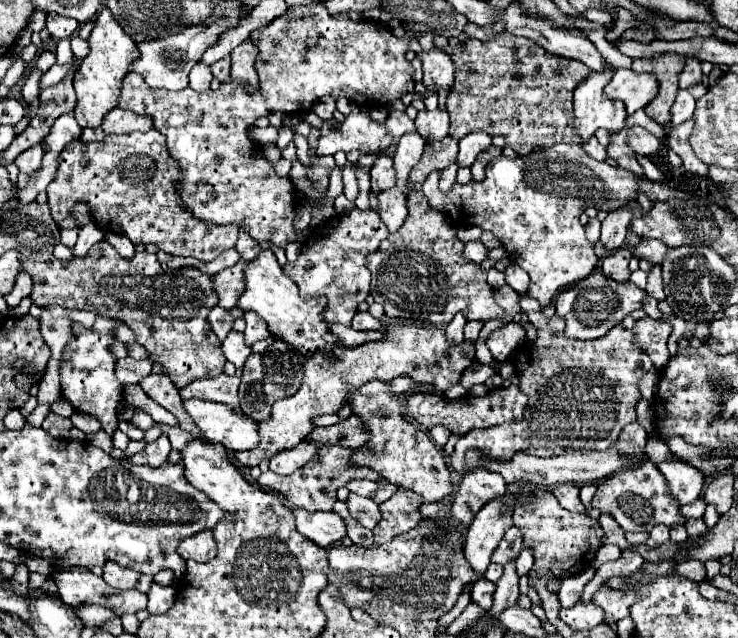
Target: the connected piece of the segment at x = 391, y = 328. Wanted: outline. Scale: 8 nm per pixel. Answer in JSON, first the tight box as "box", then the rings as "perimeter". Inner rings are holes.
{"box":[236,325,475,467],"perimeter":[[[388,325],[386,337],[382,341],[364,343],[360,347],[342,347],[336,359],[326,359],[322,353],[314,353],[304,363],[304,381],[296,395],[274,403],[272,417],[260,427],[260,443],[252,451],[236,453],[236,459],[246,465],[254,467],[264,459],[270,459],[282,449],[296,447],[312,429],[314,417],[326,413],[338,413],[342,405],[348,403],[350,393],[364,383],[378,379],[378,381],[392,381],[396,377],[410,377],[416,383],[434,385],[440,391],[448,391],[456,385],[462,373],[472,365],[475,356],[475,343],[464,341],[462,345],[448,345],[446,335],[442,329],[436,327],[418,327],[418,325]]]}

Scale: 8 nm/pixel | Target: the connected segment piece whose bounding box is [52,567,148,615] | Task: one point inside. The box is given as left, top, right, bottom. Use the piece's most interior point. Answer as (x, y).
(78, 586)

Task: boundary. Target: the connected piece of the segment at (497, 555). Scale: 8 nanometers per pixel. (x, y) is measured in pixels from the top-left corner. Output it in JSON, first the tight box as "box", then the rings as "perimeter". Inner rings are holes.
{"box":[492,527,522,565],"perimeter":[[[510,527],[510,529],[504,533],[500,545],[494,549],[492,561],[494,561],[494,563],[500,563],[500,565],[506,565],[506,561],[518,559],[520,551],[522,551],[522,533],[520,533],[518,527]]]}

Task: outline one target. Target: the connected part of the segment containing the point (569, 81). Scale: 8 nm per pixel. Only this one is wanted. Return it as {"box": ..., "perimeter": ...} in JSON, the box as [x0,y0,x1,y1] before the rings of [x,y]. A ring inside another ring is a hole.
{"box":[448,31,592,155],"perimeter":[[[508,31],[498,37],[490,37],[490,41],[478,41],[474,37],[458,37],[450,39],[452,61],[456,63],[456,81],[448,93],[448,115],[450,115],[450,137],[462,139],[472,131],[484,131],[490,137],[502,135],[508,137],[508,145],[516,151],[516,155],[530,155],[534,149],[546,149],[556,143],[582,143],[574,125],[572,125],[572,93],[578,81],[590,77],[592,69],[566,57],[558,57],[536,45],[534,41],[526,41],[522,37],[514,37]]]}

